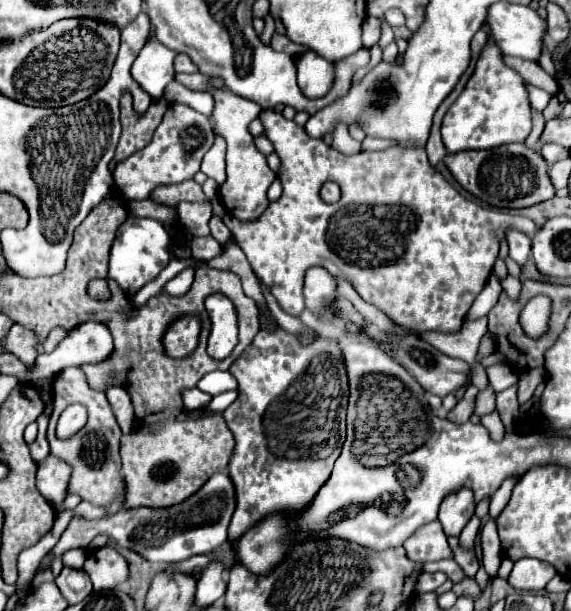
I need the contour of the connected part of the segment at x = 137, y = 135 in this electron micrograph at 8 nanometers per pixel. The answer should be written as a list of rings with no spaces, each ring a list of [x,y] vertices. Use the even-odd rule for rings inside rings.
[[[124,92],[120,98],[120,122],[122,122],[122,136],[114,154],[114,162],[122,162],[134,152],[148,146],[154,130],[162,122],[164,114],[168,110],[168,102],[164,98],[152,100],[150,110],[144,116],[138,116],[132,110],[132,96],[130,92]]]

